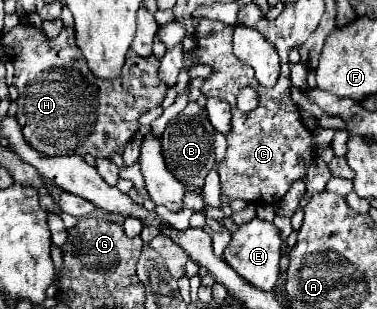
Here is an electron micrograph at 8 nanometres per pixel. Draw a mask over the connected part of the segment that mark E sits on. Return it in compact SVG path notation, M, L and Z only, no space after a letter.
M259 218L239 226L237 232L233 232L233 238L229 246L223 252L223 260L251 286L259 290L273 290L277 278L279 278L279 248L281 248L281 236L279 230L273 226L273 222L263 222Z

